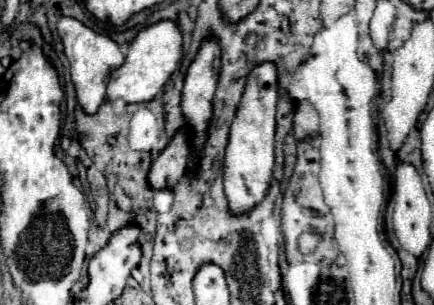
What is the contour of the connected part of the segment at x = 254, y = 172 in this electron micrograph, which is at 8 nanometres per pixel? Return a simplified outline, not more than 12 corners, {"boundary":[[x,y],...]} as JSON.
{"boundary":[[258,64],[230,126],[224,192],[234,214],[272,180],[278,70]]}

